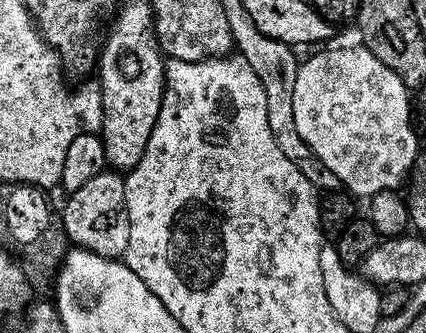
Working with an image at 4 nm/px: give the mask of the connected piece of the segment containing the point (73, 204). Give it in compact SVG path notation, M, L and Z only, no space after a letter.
M105 168L90 176L82 188L71 191L67 197L68 203L62 209L62 221L69 243L98 256L123 259L126 244L130 244L130 224L124 207L124 178L117 171Z

